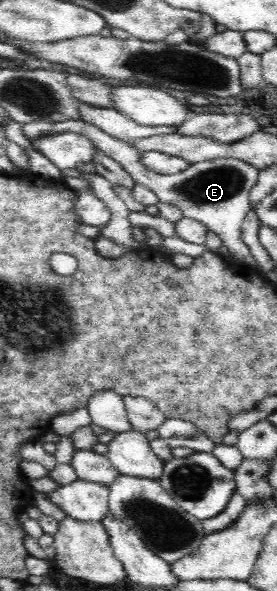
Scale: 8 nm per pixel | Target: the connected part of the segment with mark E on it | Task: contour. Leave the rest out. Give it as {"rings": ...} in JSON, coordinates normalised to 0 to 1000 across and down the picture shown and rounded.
{"rings":[[[260,201],[245,205],[116,205],[116,208],[79,210],[79,222],[108,237],[152,235],[166,228],[202,228],[202,225],[285,225],[321,232],[332,240],[375,257],[383,264],[426,274],[433,281],[484,301],[487,308],[549,321],[574,340],[614,343],[657,355],[664,367],[700,371],[744,382],[758,391],[791,398],[834,428],[834,443],[888,448],[899,453],[924,453],[924,440],[906,433],[899,418],[884,415],[870,403],[870,382],[895,360],[913,355],[913,343],[903,337],[903,323],[935,305],[939,288],[924,283],[841,267],[773,269],[769,272],[686,277],[671,289],[628,296],[574,296],[534,288],[505,274],[502,252],[455,244],[437,235],[419,235],[390,225],[375,225],[354,215],[310,208],[296,201]]]}

